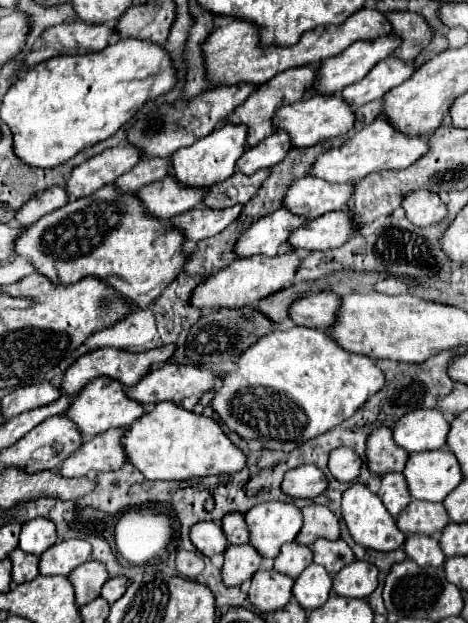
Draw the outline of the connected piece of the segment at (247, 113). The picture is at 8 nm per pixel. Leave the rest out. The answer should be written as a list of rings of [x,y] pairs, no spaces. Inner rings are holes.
[[[296,67],[296,69],[282,71],[282,73],[274,75],[274,79],[266,81],[264,85],[260,85],[242,105],[238,105],[236,111],[226,117],[226,123],[246,123],[246,127],[250,131],[250,135],[246,137],[246,143],[248,143],[248,147],[254,147],[258,141],[262,141],[262,139],[266,139],[268,135],[274,133],[272,117],[278,111],[278,107],[292,105],[292,103],[300,101],[302,95],[306,91],[310,91],[314,79],[316,79],[316,69],[314,67]]]

